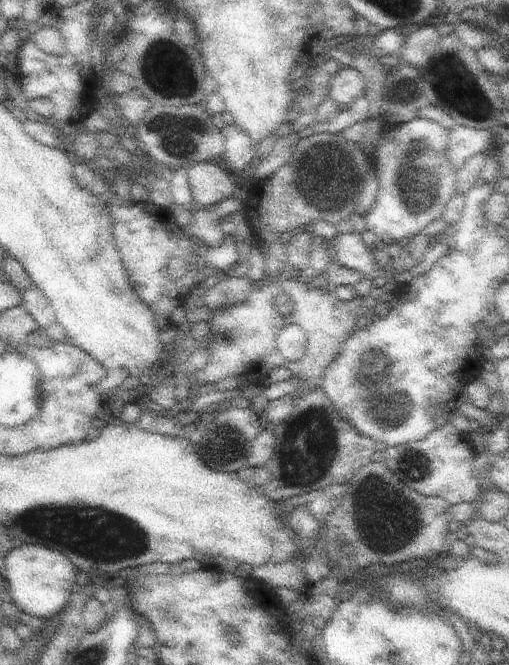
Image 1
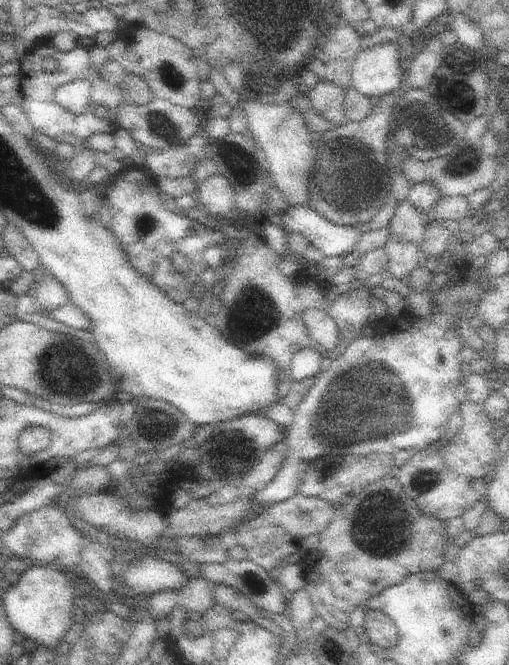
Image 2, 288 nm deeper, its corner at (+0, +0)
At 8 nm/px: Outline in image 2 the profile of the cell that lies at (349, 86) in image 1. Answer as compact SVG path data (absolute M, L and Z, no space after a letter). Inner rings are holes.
M397 42L361 48L351 68L351 88L369 96L373 102L381 96L395 94L405 86L405 74L399 66L399 56L405 50Z

